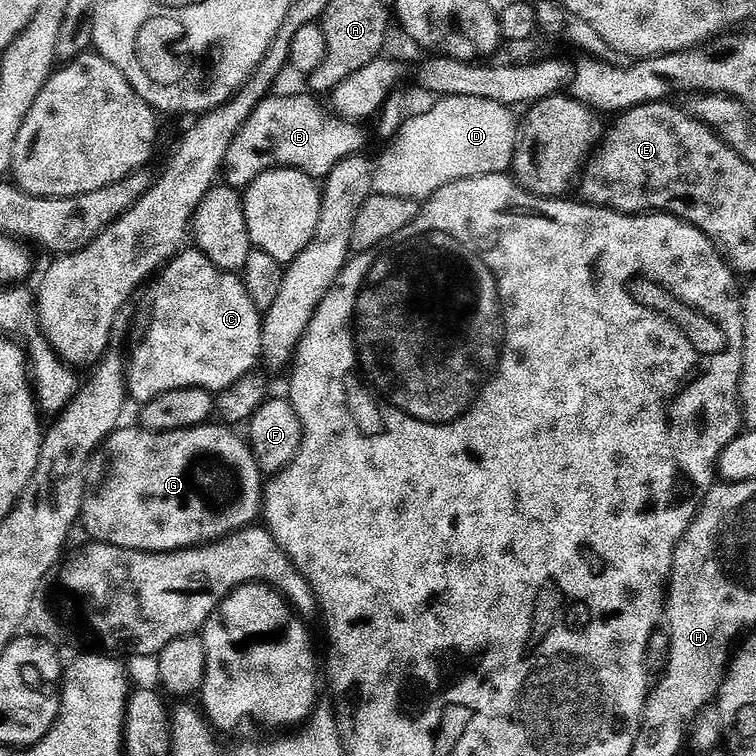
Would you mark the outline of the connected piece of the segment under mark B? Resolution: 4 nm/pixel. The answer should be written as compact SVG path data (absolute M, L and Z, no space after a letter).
M272 94L256 107L254 114L250 114L250 118L241 126L224 159L222 176L223 179L228 179L225 180L227 187L247 189L263 172L277 166L296 168L307 176L323 178L330 174L330 170L334 170L334 166L338 166L338 162L342 162L347 156L357 155L363 149L360 147L364 144L364 136L356 129L359 127L355 123L326 116L311 99L316 101L308 94Z

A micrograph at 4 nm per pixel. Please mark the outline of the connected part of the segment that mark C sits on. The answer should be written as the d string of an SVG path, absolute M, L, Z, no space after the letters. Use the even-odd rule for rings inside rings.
M199 250L188 251L180 251L155 277L151 285L152 313L148 316L148 329L140 344L134 345L132 353L126 356L128 395L140 406L170 390L204 388L213 394L225 392L238 378L257 371L256 363L264 352L262 313L250 302L243 279L237 273L215 268Z

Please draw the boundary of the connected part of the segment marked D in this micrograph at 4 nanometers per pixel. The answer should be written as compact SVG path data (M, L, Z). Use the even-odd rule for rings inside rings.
M446 96L435 101L433 108L428 108L425 112L420 112L417 116L409 115L403 126L398 130L398 134L390 141L387 141L384 153L380 156L378 163L372 169L372 190L377 196L393 196L394 198L410 198L411 200L425 201L428 197L442 190L442 186L453 184L459 180L473 180L479 176L489 176L490 174L504 174L512 168L512 159L516 153L516 138L518 135L518 120L512 117L513 109L506 104L490 102L486 98L454 98Z

